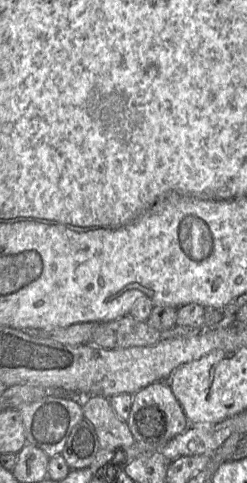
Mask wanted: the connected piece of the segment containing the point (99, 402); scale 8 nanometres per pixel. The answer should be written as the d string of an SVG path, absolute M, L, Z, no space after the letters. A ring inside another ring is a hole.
M102 396L85 398L81 402L84 418L95 428L100 449L130 447L135 443L127 422L118 417L109 398Z

